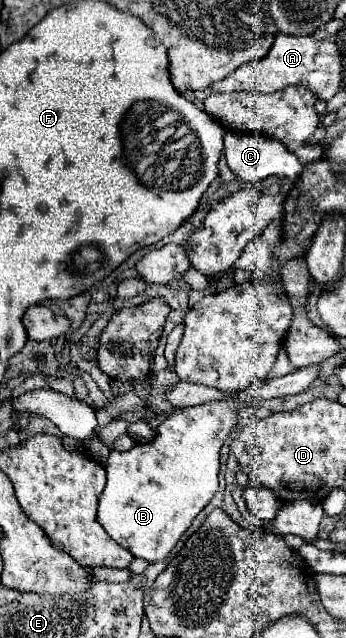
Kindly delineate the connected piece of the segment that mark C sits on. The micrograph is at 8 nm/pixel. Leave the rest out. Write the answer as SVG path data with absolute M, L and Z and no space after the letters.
M226 133L224 137L224 155L228 161L228 167L232 169L232 173L246 181L246 183L262 183L266 177L270 175L284 175L292 181L296 181L302 173L302 163L296 159L296 155L292 155L284 143L280 143L278 139L268 139L266 135L236 135L236 133Z

